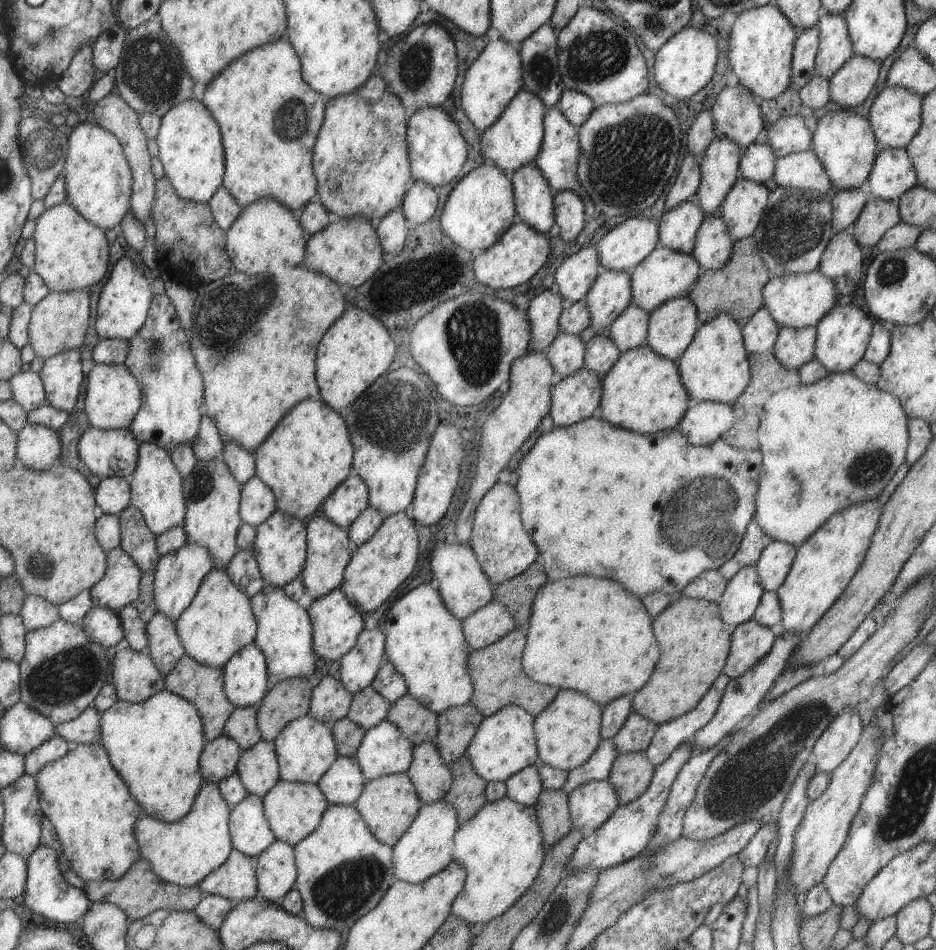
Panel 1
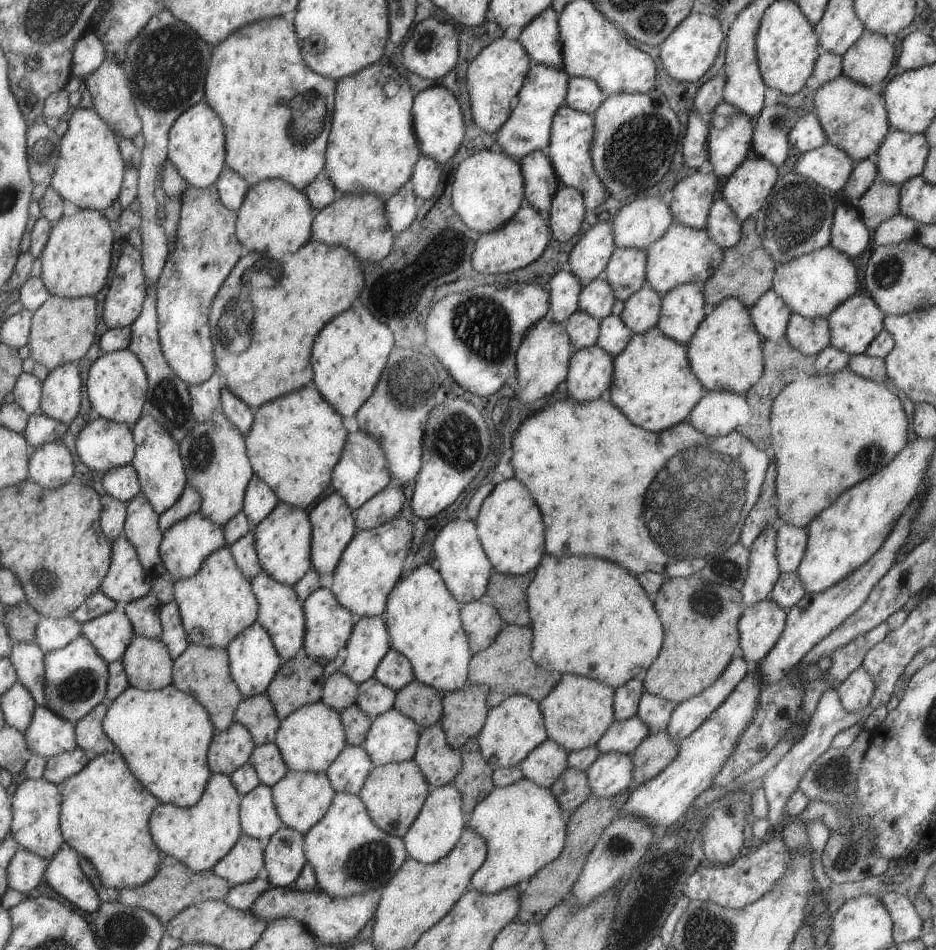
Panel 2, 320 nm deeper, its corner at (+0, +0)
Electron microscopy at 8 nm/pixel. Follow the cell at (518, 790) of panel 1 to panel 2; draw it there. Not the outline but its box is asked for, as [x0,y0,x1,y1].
[518,738,568,787]

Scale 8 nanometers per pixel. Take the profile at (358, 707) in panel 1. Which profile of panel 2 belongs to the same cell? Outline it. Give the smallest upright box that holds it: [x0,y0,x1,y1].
[354,676,395,720]

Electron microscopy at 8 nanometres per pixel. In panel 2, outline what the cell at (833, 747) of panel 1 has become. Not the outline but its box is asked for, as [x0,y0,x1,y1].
[834,668,874,711]

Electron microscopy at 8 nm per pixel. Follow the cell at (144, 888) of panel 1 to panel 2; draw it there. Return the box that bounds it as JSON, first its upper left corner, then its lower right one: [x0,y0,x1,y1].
[118,855,230,924]

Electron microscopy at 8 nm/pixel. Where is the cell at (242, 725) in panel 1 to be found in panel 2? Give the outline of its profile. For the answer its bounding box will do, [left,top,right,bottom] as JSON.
[232,693,280,746]

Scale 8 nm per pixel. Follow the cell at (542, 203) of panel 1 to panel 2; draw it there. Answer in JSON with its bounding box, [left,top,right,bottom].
[518,150,559,212]

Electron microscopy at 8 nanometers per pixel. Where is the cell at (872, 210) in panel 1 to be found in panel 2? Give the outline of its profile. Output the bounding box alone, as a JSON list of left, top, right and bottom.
[851,177,900,230]

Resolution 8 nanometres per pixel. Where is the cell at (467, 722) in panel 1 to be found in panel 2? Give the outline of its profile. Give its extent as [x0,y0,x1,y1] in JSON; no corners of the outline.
[438,684,489,750]

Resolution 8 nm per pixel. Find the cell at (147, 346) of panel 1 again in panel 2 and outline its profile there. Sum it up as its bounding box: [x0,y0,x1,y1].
[156,185,245,385]

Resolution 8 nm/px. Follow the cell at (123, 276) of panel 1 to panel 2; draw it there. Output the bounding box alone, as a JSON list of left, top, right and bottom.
[101,245,146,329]

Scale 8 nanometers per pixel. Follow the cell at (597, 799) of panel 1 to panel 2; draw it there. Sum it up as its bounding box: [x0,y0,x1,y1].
[586,752,633,798]

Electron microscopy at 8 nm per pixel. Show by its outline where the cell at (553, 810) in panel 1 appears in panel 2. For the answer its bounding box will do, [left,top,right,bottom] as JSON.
[550,767,591,816]

